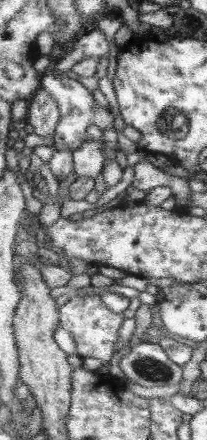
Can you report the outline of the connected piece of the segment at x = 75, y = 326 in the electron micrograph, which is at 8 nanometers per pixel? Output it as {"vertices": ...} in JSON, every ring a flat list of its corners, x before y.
{"vertices":[[93,294,72,297,60,307,60,314,61,326,73,334,78,357,94,357,100,359,103,365,109,365,119,341,119,329,125,321,123,314,111,311,103,299]]}

